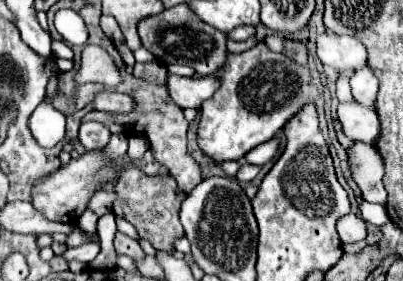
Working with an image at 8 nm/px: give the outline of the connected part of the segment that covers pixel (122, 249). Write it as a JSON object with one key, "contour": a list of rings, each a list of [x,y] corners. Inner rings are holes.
{"contour":[[[116,233],[114,247],[116,247],[118,255],[128,255],[132,261],[138,261],[138,259],[144,259],[146,257],[146,253],[138,245],[138,241],[136,239],[130,239],[130,237],[122,235],[122,233]]]}

